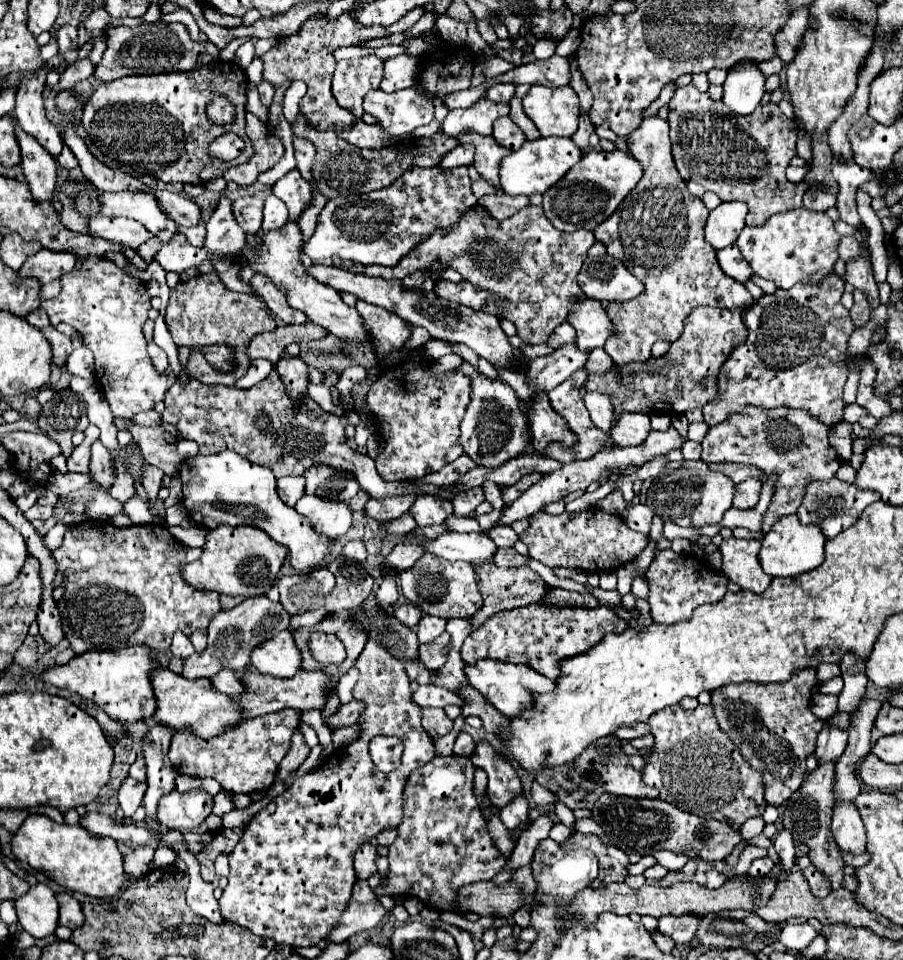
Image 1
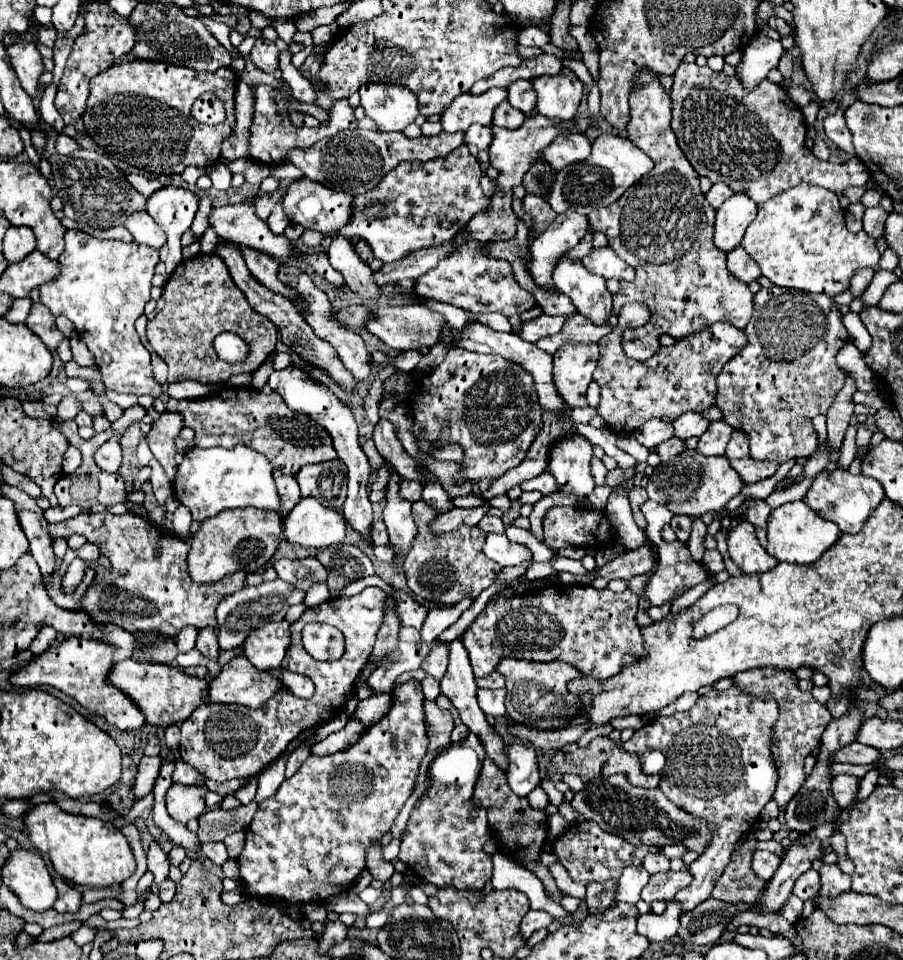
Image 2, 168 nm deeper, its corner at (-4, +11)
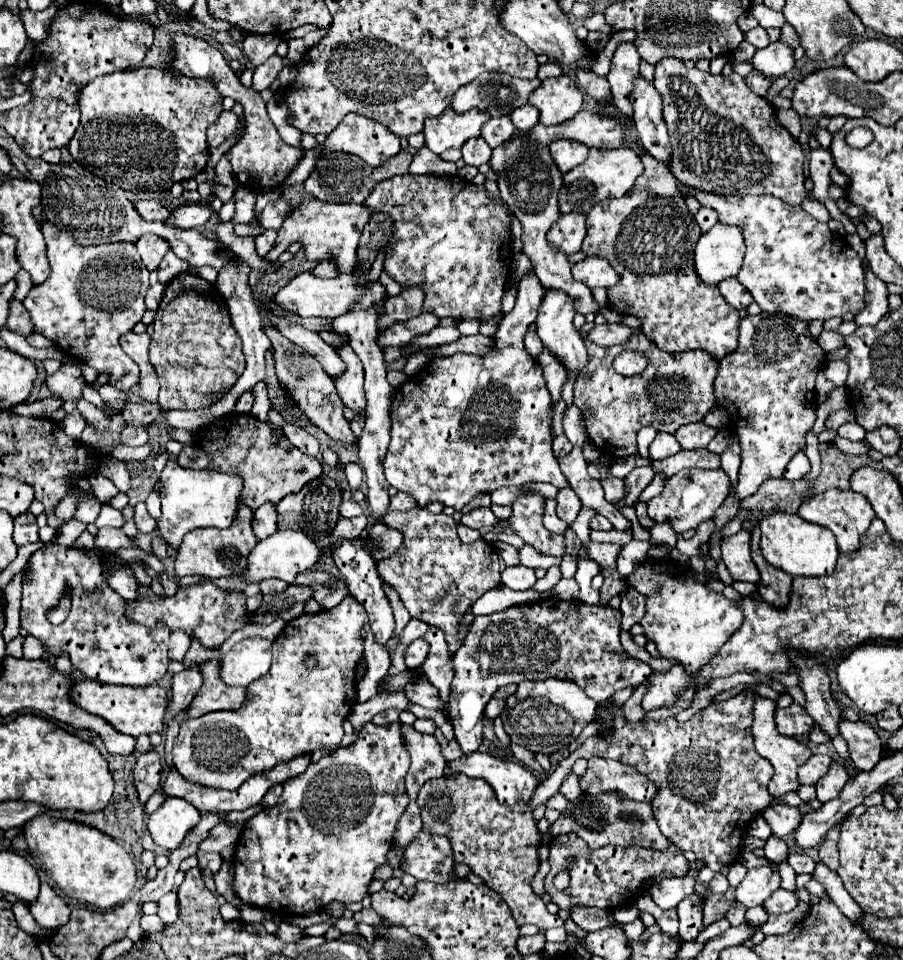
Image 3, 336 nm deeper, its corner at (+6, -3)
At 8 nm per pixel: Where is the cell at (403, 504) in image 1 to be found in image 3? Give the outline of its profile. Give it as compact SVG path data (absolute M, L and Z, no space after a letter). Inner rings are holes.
M397 492L395 496L391 496L391 508L393 510L411 510L415 506L417 504L415 504L413 496L407 496L405 492Z

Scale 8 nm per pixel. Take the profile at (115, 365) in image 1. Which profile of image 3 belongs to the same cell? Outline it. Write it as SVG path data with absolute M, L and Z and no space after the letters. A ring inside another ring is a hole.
M49 220L41 222L41 232L47 242L47 256L51 262L51 276L43 284L34 285L23 306L31 314L33 332L51 338L57 348L71 358L85 362L95 368L99 374L109 372L109 384L117 390L131 390L139 380L139 366L121 350L119 338L133 330L133 326L145 314L145 294L149 290L149 270L143 268L139 260L139 252L135 244L99 244L99 246L81 246L71 240L67 232L49 224Z

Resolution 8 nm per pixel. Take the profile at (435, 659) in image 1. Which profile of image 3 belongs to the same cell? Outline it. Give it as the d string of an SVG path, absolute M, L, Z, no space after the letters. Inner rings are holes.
M419 680L415 684L409 684L405 688L405 692L413 704L419 704L423 708L433 708L433 710L445 710L443 700L439 700L437 688L433 688L427 680Z

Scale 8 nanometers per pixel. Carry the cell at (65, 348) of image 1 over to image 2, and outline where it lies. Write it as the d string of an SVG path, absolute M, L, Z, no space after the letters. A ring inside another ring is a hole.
M33 304L29 318L25 320L25 324L29 322L29 328L45 342L45 346L55 352L57 346L61 344L61 340L65 338L57 326L55 326L55 316L43 306L43 304Z

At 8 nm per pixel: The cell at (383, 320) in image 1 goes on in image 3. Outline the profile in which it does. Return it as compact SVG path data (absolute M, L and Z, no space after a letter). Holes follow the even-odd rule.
M305 198L301 206L297 206L285 220L283 228L279 230L275 248L263 256L263 260L277 260L291 242L301 242L301 248L307 252L309 260L325 260L335 258L339 272L351 274L357 262L357 246L361 232L371 216L371 210L365 204L331 204L317 198Z

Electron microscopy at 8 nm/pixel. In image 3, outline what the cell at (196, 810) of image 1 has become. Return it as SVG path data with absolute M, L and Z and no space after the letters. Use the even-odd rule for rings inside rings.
M167 798L165 804L149 816L147 828L155 844L173 852L183 842L187 832L195 828L199 820L201 820L201 814L197 812L195 806L187 804L187 800Z

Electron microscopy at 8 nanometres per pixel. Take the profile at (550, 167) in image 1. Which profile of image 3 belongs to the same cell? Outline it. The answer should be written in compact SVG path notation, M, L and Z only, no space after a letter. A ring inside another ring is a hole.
M555 140L549 144L551 156L555 160L555 164L559 166L559 170L565 174L571 168L579 166L585 162L589 148L583 144L575 144L575 140Z

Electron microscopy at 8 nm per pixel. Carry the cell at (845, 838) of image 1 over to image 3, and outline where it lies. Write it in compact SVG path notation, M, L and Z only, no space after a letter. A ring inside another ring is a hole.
M831 762L831 768L827 774L823 774L819 778L819 782L815 784L815 790L817 790L817 800L819 802L829 802L831 798L837 798L841 788L847 784L847 772L845 772L845 766L839 764L839 762Z

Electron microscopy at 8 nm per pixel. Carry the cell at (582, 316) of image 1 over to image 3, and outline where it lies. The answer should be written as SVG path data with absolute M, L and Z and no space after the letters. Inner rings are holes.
M513 136L503 146L493 148L489 166L497 174L497 186L499 186L501 198L507 202L507 206L513 210L513 214L523 226L523 252L531 258L539 282L545 288L565 290L575 300L575 312L597 314L601 308L593 302L591 290L585 284L579 284L573 280L571 264L567 262L567 256L563 256L563 252L547 244L547 232L555 224L555 220L561 216L559 204L557 204L557 192L563 186L563 174L551 160L549 148L545 144L531 144L531 140L515 140Z

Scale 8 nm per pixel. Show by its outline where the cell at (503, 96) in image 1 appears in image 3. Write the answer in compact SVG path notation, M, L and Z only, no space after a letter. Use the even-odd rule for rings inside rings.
M525 104L525 106L515 108L511 112L511 120L513 120L517 130L529 132L535 124L539 124L539 110L535 106L531 106L531 104Z

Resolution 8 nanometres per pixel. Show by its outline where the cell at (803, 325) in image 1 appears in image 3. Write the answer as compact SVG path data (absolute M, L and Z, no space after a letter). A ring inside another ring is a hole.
M765 312L757 314L757 316L747 316L741 320L741 330L739 330L739 348L731 354L727 354L721 362L719 362L719 372L717 372L717 378L715 378L715 398L717 398L717 404L727 408L729 410L729 416L733 420L733 428L735 432L739 434L739 442L741 442L741 468L739 468L739 482L735 486L735 498L737 500L743 500L747 496L751 496L755 490L759 490L759 486L769 480L769 478L783 478L783 472L785 472L785 466L791 462L791 458L799 452L799 450L805 450L805 434L807 430L813 426L815 422L815 376L817 372L825 366L827 358L823 354L823 350L819 348L819 344L809 336L809 330L807 330L807 322L803 324L801 320L797 318L787 318L787 316L769 316Z

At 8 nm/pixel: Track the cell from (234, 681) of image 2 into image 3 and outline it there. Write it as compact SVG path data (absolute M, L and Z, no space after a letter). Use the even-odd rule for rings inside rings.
M217 660L203 662L203 688L199 688L189 704L189 718L199 718L215 710L237 710L243 704L245 688L231 688L223 684L219 668L221 666Z

